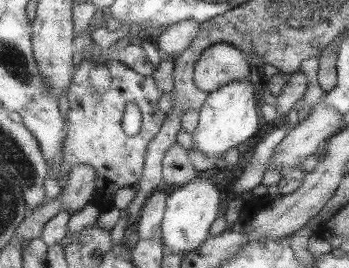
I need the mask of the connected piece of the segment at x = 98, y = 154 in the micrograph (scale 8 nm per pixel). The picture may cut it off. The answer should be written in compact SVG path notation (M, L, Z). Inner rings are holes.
M86 59L73 76L73 83L68 89L69 125L65 145L63 145L63 164L61 175L67 175L73 165L93 165L99 186L107 187L109 193L117 193L119 189L137 184L144 175L145 156L152 139L161 131L165 115L159 108L159 99L163 91L157 89L155 77L136 73L123 63L115 59L105 63L111 74L111 85L105 91L88 91L90 85L90 70L95 69L97 63ZM135 103L141 110L141 127L135 135L127 135L123 131L123 116L127 104Z

